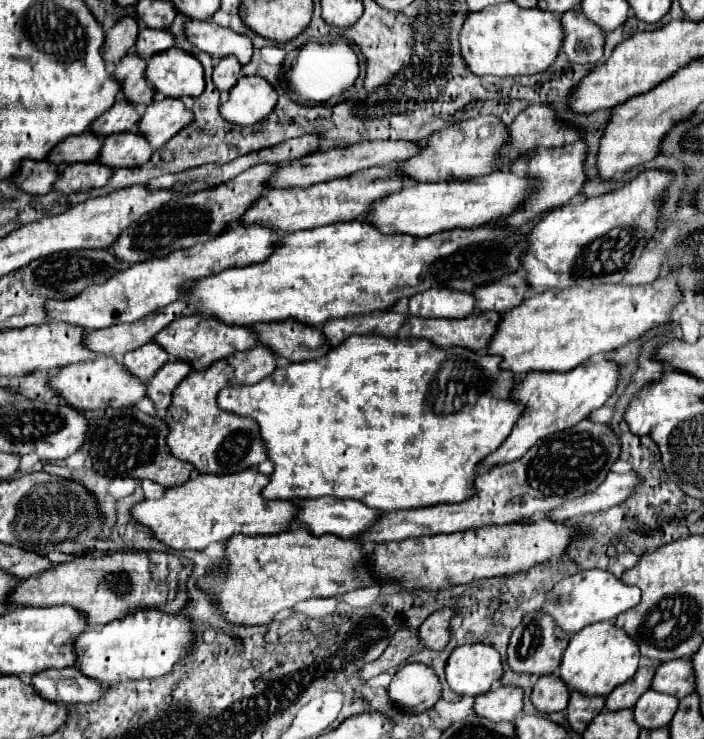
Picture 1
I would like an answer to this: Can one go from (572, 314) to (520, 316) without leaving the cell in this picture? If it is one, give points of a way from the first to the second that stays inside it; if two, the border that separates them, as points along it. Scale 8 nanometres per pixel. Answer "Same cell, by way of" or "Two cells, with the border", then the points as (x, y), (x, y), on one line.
Same cell, by way of (542, 313)

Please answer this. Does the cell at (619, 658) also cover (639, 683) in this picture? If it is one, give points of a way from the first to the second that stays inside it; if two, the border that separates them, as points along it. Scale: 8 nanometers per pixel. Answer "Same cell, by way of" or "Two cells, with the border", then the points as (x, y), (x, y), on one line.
Two cells, with the border (606, 696), (609, 696), (609, 693), (612, 693), (613, 689), (616, 689), (619, 685), (629, 681), (637, 672), (638, 667)

